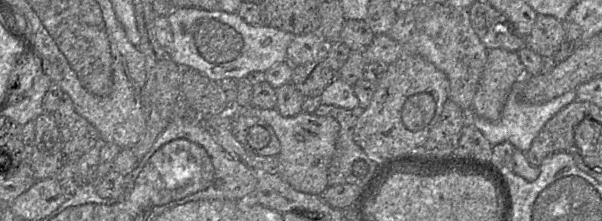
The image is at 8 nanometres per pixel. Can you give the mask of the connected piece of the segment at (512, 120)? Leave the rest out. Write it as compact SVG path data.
M525 75L522 79L514 83L503 107L501 116L497 121L489 121L478 115L475 116L475 127L483 133L484 137L491 143L491 145L494 146L508 141L513 144L516 149L527 152L530 149L533 140L539 134L546 122L562 108L576 100L576 90L571 90L545 103L525 103L523 102L521 95L527 79L528 75Z

